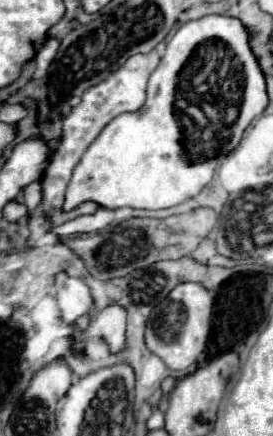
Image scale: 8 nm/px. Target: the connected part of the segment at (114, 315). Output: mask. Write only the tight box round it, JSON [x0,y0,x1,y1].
[74,306,126,352]

